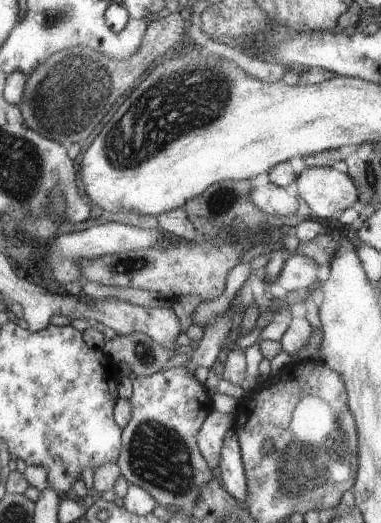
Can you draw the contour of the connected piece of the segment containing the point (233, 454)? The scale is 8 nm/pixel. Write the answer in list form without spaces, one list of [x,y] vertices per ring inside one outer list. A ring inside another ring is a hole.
[[[234,428],[228,430],[223,440],[219,458],[220,478],[224,488],[237,500],[245,501],[248,483],[241,457],[241,446]]]

